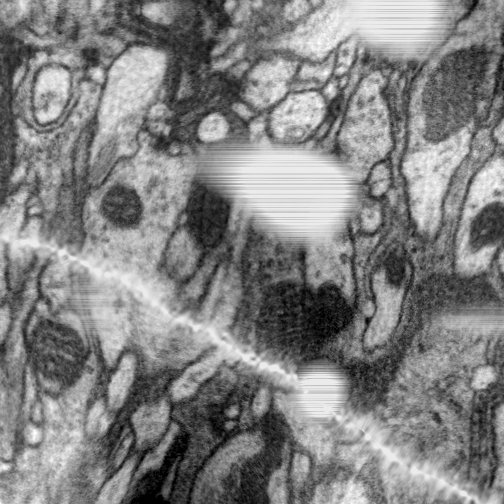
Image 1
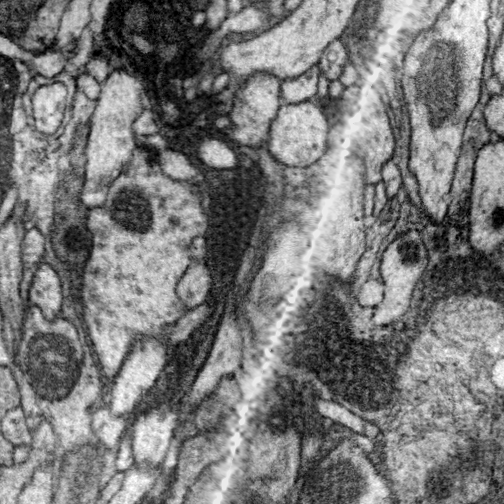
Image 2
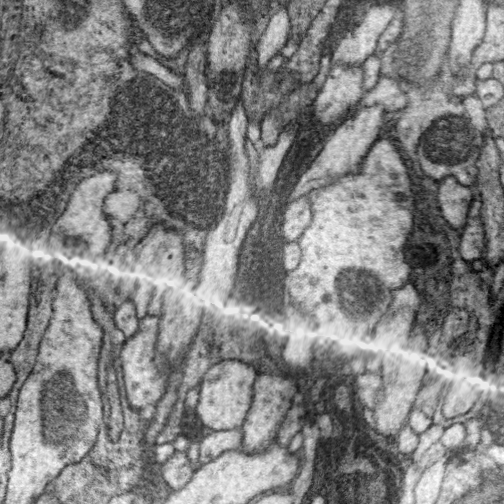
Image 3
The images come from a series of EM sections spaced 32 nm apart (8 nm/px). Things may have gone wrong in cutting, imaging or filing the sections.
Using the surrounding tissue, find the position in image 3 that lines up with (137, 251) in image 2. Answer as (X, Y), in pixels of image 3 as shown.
(350, 247)

